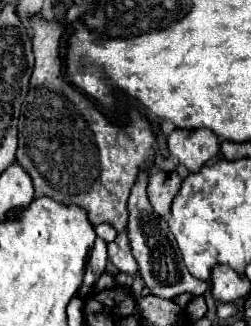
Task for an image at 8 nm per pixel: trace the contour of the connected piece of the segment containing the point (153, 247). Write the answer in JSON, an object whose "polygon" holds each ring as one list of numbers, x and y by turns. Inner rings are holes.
{"polygon":[[140,175,140,179,134,183,132,193,128,197,128,239,130,239,130,249,132,255,138,263,138,275,144,281,144,289,150,295,156,297,174,297,174,293,196,293,202,295,208,289,206,281,200,281,188,273,180,259,180,251,176,247,176,239,168,229,166,219,156,215,152,211,152,205,148,203,146,195,146,185,148,185,148,175]]}

